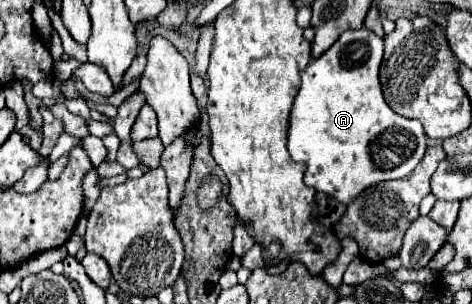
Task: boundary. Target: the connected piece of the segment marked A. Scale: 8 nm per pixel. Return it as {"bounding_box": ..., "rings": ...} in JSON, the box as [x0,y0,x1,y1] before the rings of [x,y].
{"bounding_box":[289,29,427,203],"rings":[[[361,29],[345,31],[319,59],[313,59],[301,73],[301,89],[295,97],[289,121],[289,155],[305,163],[307,185],[335,197],[341,203],[353,201],[367,185],[401,179],[409,175],[423,159],[427,135],[415,119],[405,119],[385,103],[379,83],[379,65],[383,57],[383,39]]]}

